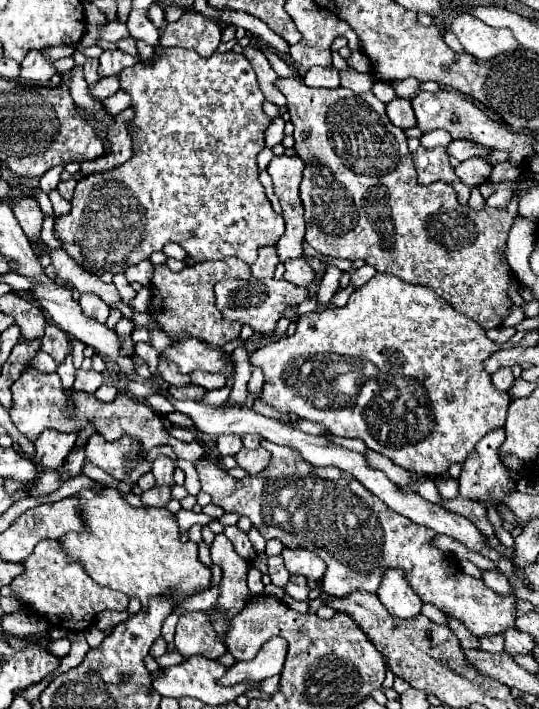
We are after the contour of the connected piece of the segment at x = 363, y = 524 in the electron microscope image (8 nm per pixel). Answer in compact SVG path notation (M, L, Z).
M265 439L261 446L271 453L271 464L263 472L245 476L243 480L231 478L207 460L197 462L201 490L225 512L247 516L265 540L277 538L287 548L317 552L327 564L321 580L327 594L347 596L353 590L377 592L387 568L403 568L423 602L433 602L439 610L459 618L477 638L505 634L505 630L517 628L517 600L493 592L483 580L465 576L455 558L445 558L441 550L433 548L433 530L393 512L351 474L339 468L317 468L307 464L299 452Z

